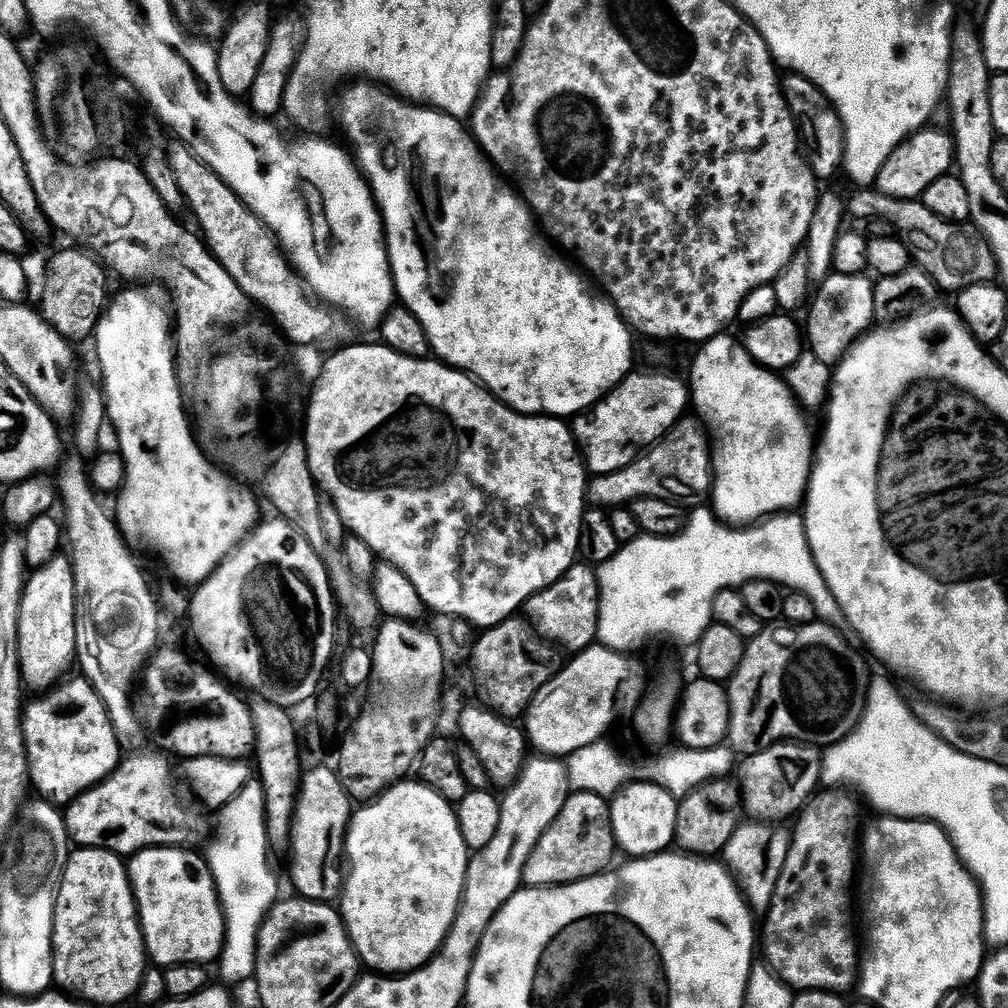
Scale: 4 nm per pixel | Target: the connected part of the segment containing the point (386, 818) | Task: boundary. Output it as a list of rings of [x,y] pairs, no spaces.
[[[393,783],[373,799],[373,804],[357,807],[348,826],[346,864],[352,869],[347,869],[338,908],[357,956],[376,974],[415,972],[440,951],[464,897],[468,873],[470,850],[462,838],[453,805],[425,784],[404,783]]]

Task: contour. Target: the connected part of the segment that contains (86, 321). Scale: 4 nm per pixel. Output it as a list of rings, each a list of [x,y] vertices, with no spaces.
[[[84,250],[60,252],[48,264],[48,277],[44,280],[44,297],[38,303],[44,321],[59,336],[69,342],[84,340],[93,335],[106,308],[104,295],[108,292],[108,276],[97,257]]]

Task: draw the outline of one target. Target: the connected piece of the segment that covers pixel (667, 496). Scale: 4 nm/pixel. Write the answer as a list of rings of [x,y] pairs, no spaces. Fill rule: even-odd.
[[[680,419],[663,440],[656,441],[626,467],[605,476],[593,475],[586,484],[587,503],[601,510],[615,510],[643,496],[677,502],[685,502],[691,496],[707,497],[711,487],[711,457],[706,432],[695,419],[688,419]]]

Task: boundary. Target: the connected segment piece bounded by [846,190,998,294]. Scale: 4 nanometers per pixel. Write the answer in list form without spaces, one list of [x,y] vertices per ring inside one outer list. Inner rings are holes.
[[[875,190],[856,191],[860,192],[853,194],[852,201],[847,201],[847,215],[849,217],[857,216],[860,220],[872,220],[877,216],[878,219],[892,224],[893,229],[891,228],[891,231],[908,247],[908,253],[912,255],[915,267],[921,268],[935,282],[937,289],[944,291],[945,288],[949,294],[955,294],[961,288],[968,288],[971,284],[991,284],[997,279],[998,265],[996,255],[992,253],[992,248],[988,245],[987,240],[984,239],[984,233],[971,223],[961,222],[955,224],[949,220],[938,218],[938,214],[926,210],[926,206],[920,200],[890,198],[886,194]]]

